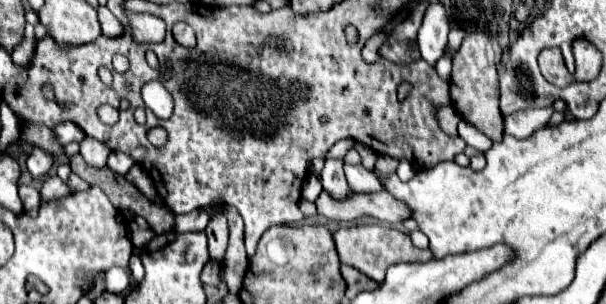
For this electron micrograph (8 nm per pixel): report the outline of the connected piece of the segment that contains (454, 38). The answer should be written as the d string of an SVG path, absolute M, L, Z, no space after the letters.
M457 28L455 30L451 30L448 35L447 47L451 50L458 51L460 45L462 44L466 35L466 31L462 30L462 28Z

